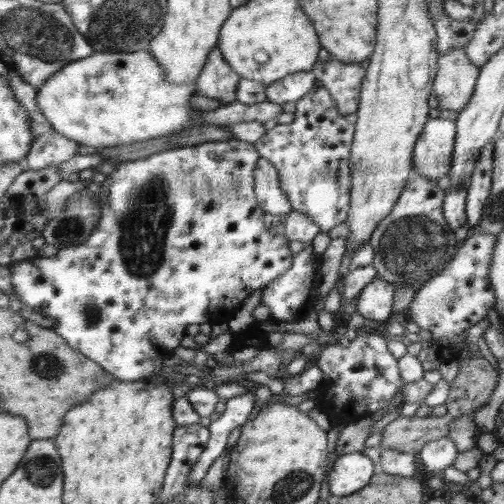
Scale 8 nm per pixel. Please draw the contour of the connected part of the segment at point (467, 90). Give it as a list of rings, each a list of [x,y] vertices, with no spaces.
[[[454,48],[444,54],[438,66],[437,77],[433,80],[438,110],[463,110],[476,92],[480,72],[481,68],[463,49]]]

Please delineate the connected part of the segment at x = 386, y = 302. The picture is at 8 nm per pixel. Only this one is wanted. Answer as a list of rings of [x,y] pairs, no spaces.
[[[376,277],[355,299],[356,311],[370,320],[386,320],[392,312],[392,296],[396,296],[393,283]]]

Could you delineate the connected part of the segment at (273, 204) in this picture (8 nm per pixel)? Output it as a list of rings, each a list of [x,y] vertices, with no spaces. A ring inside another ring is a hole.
[[[259,157],[256,170],[257,202],[268,214],[285,217],[293,208],[279,186],[280,180],[276,167],[269,160]]]

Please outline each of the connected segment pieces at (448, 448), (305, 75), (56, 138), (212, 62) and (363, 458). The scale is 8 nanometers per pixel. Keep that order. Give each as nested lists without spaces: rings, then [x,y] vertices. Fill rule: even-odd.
[[[444,437],[427,442],[419,454],[426,471],[442,475],[456,461],[458,450],[450,437]]]
[[[302,71],[298,74],[289,74],[281,81],[265,86],[268,100],[276,104],[295,102],[300,100],[312,86],[316,84],[315,74],[312,71]]]
[[[48,130],[38,135],[33,149],[24,158],[26,169],[40,170],[48,165],[60,164],[76,155],[80,144],[64,135]]]
[[[214,49],[208,56],[201,76],[195,82],[198,95],[214,98],[218,102],[224,102],[224,105],[236,101],[241,75],[232,70],[233,67],[226,62],[222,52]]]
[[[350,452],[339,456],[329,473],[329,491],[346,497],[364,489],[374,475],[374,462],[364,452]]]

